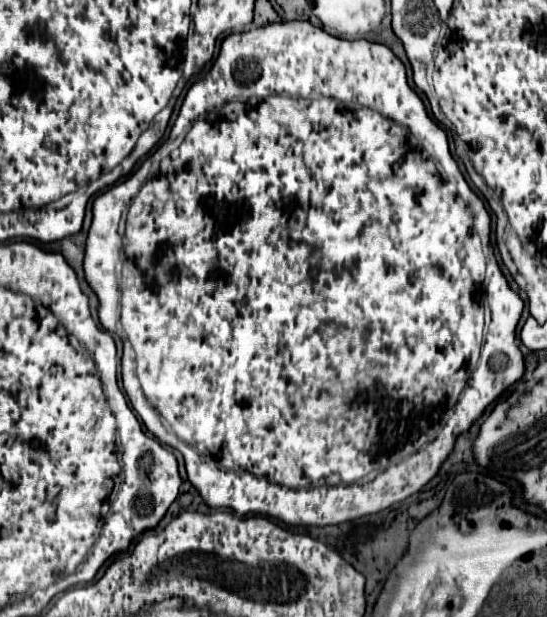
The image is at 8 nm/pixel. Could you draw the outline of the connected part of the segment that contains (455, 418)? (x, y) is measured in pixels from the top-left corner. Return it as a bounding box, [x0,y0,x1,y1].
[84,21,524,527]

